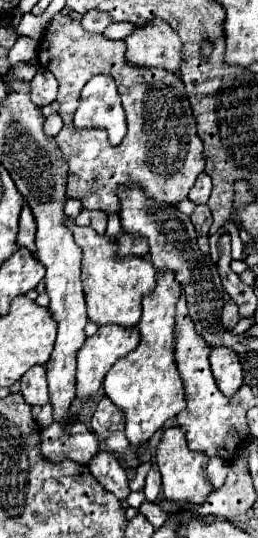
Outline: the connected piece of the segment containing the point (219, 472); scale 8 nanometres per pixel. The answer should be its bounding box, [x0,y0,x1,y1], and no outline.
[207,458,229,488]

